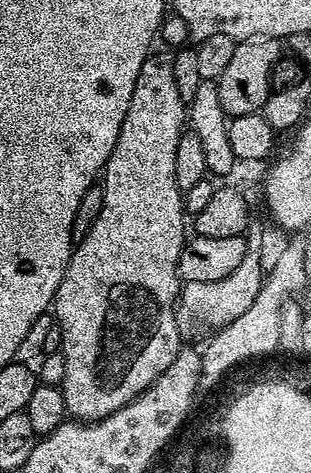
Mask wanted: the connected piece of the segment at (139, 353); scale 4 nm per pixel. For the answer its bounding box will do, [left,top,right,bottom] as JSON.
[52,54,188,422]

